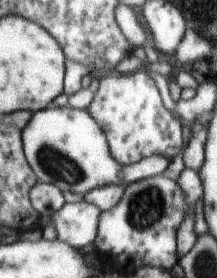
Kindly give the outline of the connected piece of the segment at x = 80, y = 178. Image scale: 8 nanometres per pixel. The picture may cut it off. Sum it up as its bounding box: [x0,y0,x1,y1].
[22,106,169,196]

